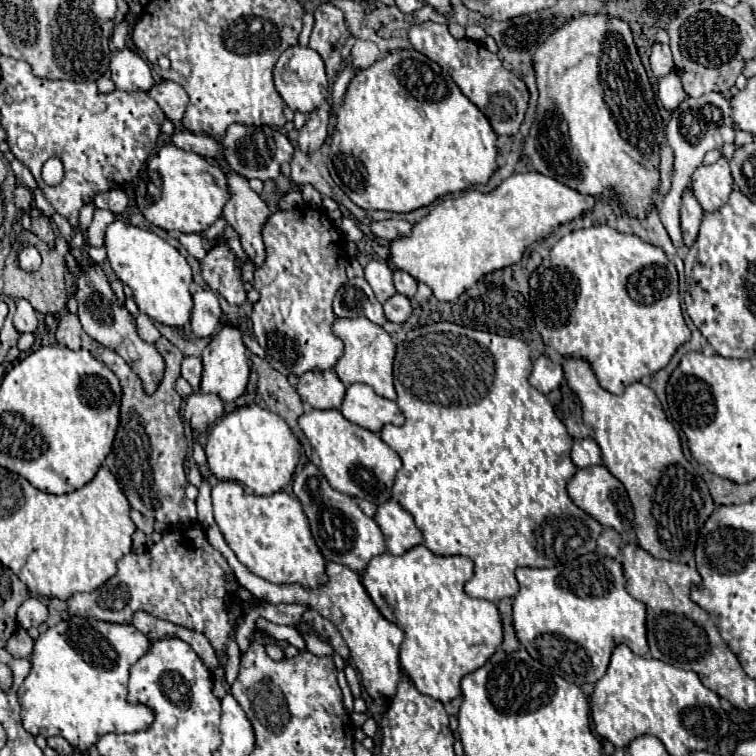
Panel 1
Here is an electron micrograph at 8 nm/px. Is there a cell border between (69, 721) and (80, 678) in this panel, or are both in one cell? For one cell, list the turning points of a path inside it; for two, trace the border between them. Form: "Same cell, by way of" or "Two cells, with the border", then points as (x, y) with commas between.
Same cell, by way of (74, 700)

